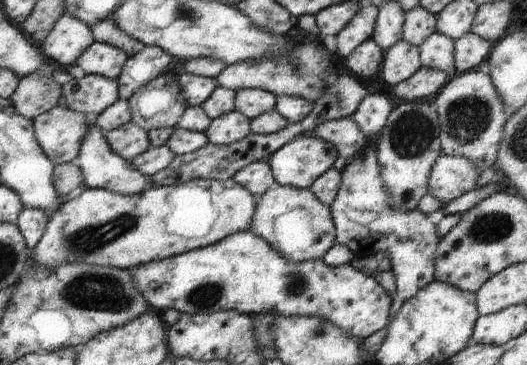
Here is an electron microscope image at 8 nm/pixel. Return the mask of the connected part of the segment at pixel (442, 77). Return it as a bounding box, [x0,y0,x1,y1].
[393,66,451,101]

